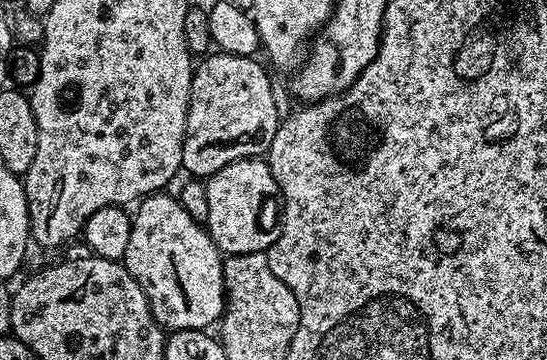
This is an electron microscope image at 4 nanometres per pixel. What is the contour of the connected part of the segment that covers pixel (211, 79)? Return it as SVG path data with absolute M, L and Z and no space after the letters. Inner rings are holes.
M215 51L194 66L182 164L184 170L191 172L192 178L206 179L212 173L221 171L221 167L229 167L229 163L263 157L273 143L281 112L275 102L271 77L257 62L255 57Z

